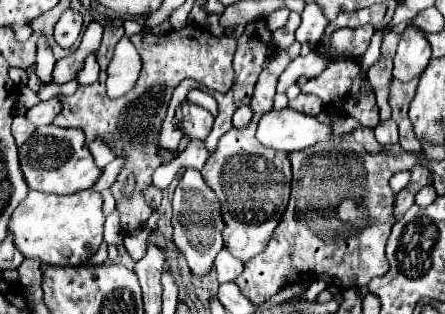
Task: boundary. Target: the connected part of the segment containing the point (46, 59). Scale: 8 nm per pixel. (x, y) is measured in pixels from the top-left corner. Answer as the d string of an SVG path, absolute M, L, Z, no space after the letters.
M42 35L38 39L38 59L36 59L36 75L42 79L42 83L52 83L52 67L56 59L50 49L50 41Z

